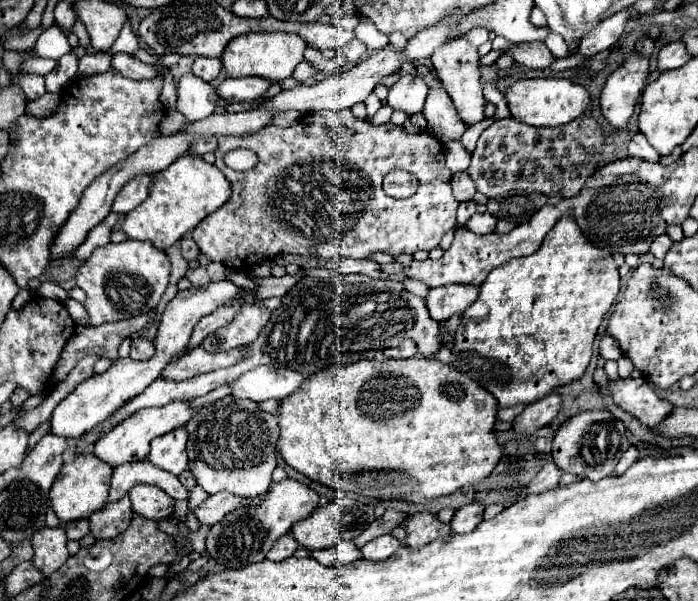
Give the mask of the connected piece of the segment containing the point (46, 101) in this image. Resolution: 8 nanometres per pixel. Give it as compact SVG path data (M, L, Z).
M47 92L43 98L33 100L33 102L27 102L27 114L33 114L33 116L49 116L49 114L57 112L57 106L61 106L61 96Z

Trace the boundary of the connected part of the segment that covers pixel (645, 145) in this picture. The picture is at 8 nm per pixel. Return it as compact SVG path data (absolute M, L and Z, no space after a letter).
M637 132L631 138L631 142L629 142L629 156L639 156L639 158L643 158L647 162L659 162L657 150L651 148L651 144L647 142L647 138L641 132Z

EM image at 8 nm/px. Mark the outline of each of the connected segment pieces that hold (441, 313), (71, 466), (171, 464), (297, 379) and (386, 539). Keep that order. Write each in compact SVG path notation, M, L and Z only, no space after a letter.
M449 284L431 288L431 292L425 298L429 314L435 322L443 322L449 320L453 314L461 314L475 300L477 300L477 286L467 284Z
M91 452L77 454L73 462L63 464L49 494L57 518L61 522L71 522L71 520L89 518L93 512L101 510L107 504L111 476L113 476L113 468L109 468L109 464L105 464L103 460L97 460L97 456L93 456Z
M175 428L173 432L159 436L157 440L151 442L149 460L153 460L157 468L163 468L175 476L183 474L187 470L187 452L185 452L187 438L189 434L183 428Z
M257 366L245 372L239 380L231 384L235 398L249 400L283 400L291 396L307 376L289 368L273 368L273 366Z
M391 534L387 536L379 536L377 540L365 544L361 548L361 554L365 560L371 560L371 562L381 562L381 560L387 560L389 556L393 556L399 548L399 540Z

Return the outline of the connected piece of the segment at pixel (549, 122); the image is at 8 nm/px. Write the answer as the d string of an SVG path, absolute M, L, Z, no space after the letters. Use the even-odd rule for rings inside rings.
M521 78L505 90L511 118L529 126L559 126L581 116L589 104L589 92L567 78Z

